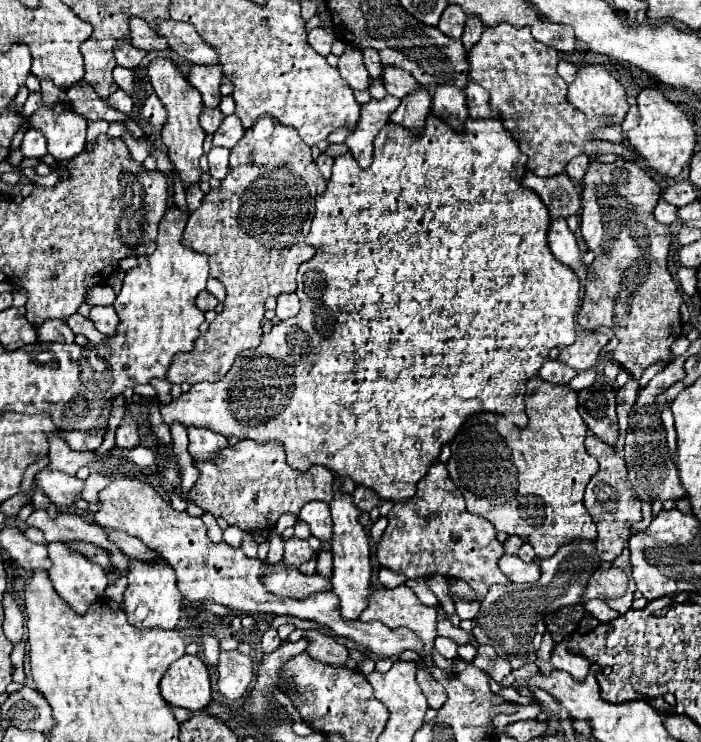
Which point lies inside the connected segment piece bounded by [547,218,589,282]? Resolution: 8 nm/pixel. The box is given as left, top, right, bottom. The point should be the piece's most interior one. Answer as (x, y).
(562, 243)

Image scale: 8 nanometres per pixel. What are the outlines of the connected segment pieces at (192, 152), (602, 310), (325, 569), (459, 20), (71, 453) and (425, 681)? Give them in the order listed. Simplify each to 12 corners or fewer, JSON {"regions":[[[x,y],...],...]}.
{"regions":[[[167,58],[147,68],[183,188],[201,182],[199,92]],[[623,160],[581,180],[595,260],[577,322],[639,380],[675,358],[683,294],[661,188]],[[321,550],[317,572],[331,580],[333,558],[329,550]],[[447,6],[437,28],[461,38],[467,16],[459,6]],[[49,434],[47,468],[75,474],[101,458],[95,452],[71,450],[63,436]],[[417,670],[429,706],[439,710],[447,700],[445,688],[425,670]]]}

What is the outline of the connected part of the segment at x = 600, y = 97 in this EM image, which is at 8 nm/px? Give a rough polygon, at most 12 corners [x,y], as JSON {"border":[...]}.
{"border":[[579,66],[567,100],[621,126],[625,88],[603,66]]}

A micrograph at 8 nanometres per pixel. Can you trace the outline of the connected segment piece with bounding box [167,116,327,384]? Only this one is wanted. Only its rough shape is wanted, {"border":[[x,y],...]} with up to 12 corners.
{"border":[[265,116],[189,216],[225,308],[169,382],[217,382],[293,292],[325,186]]}

